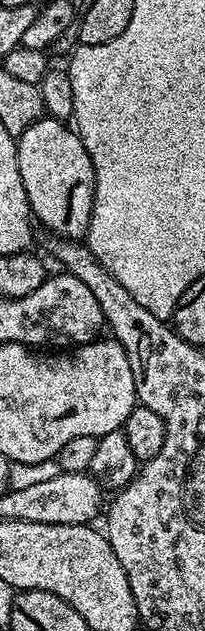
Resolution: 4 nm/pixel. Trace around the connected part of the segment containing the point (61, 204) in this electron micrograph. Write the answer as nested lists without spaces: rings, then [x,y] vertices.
[[[44,117],[17,137],[21,181],[29,197],[32,216],[51,230],[52,236],[83,241],[91,224],[95,204],[93,161],[78,131],[62,119]]]

